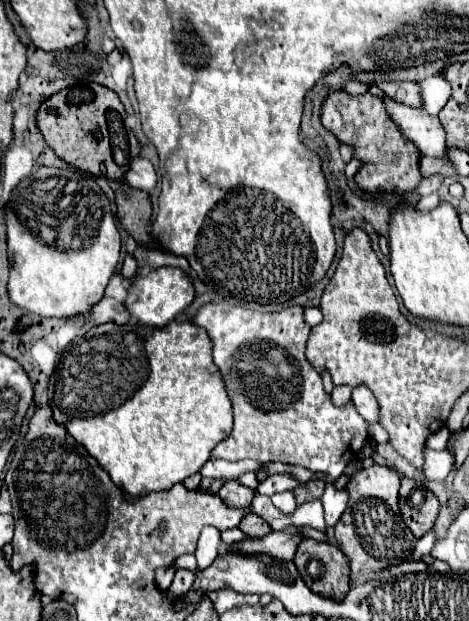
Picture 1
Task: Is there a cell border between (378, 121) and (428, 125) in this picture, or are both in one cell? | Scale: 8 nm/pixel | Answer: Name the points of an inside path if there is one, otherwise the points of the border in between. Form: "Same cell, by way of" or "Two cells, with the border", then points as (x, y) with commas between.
Two cells, with the border (383, 99), (387, 115), (391, 116), (391, 121), (415, 145), (421, 155)

